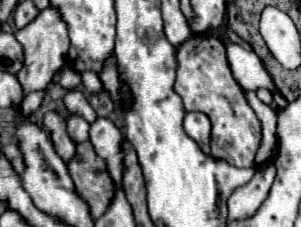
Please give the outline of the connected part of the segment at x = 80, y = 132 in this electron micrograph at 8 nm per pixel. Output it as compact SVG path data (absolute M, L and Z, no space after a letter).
M71 115L67 119L67 131L73 141L87 141L89 139L89 123L79 115Z

